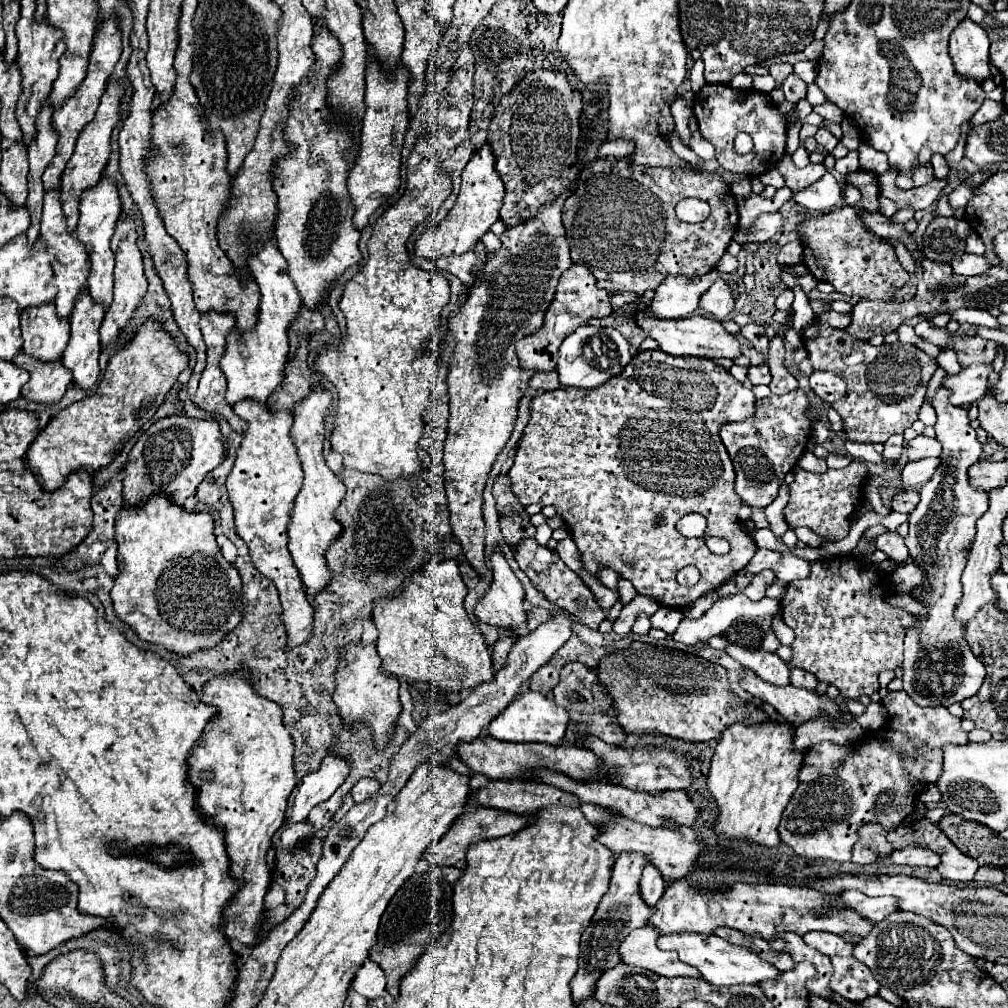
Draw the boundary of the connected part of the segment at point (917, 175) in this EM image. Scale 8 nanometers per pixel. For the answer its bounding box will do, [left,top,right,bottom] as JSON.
[912,162,934,186]

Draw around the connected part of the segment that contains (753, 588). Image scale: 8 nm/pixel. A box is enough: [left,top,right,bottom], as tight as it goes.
[744,572,774,600]

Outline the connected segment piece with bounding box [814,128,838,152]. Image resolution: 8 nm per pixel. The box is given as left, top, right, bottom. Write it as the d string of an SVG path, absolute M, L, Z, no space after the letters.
M818 128L818 132L815 134L815 139L820 146L824 146L824 150L828 150L828 152L832 152L834 150L834 146L838 144L838 140L826 130L826 128Z

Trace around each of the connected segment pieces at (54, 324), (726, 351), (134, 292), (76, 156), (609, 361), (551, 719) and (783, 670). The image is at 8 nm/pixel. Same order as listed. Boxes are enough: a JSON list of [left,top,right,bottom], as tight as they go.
[[20,302,70,362],[634,310,740,358],[100,212,146,346],[60,82,124,230],[558,326,632,388],[486,692,568,746],[728,646,790,686]]

